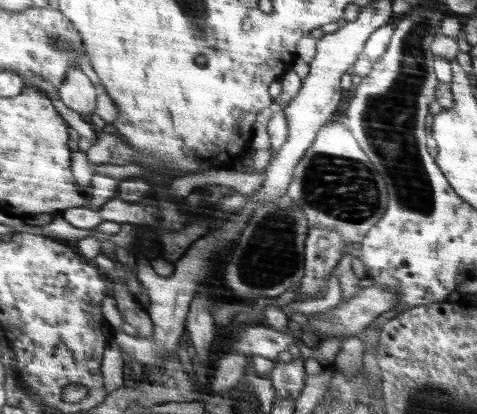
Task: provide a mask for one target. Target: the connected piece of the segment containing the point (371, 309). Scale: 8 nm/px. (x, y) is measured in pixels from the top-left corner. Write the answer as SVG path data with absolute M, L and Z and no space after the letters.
M376 285L365 287L352 300L329 309L328 314L317 313L317 318L310 318L308 321L311 331L320 338L322 332L332 337L338 337L342 333L356 336L380 314L394 309L400 296L388 288Z

